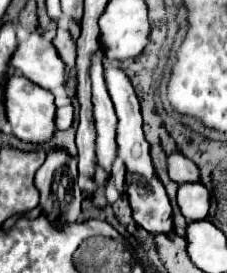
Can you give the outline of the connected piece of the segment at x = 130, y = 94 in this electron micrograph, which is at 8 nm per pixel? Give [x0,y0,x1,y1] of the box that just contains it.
[102,56,174,232]

